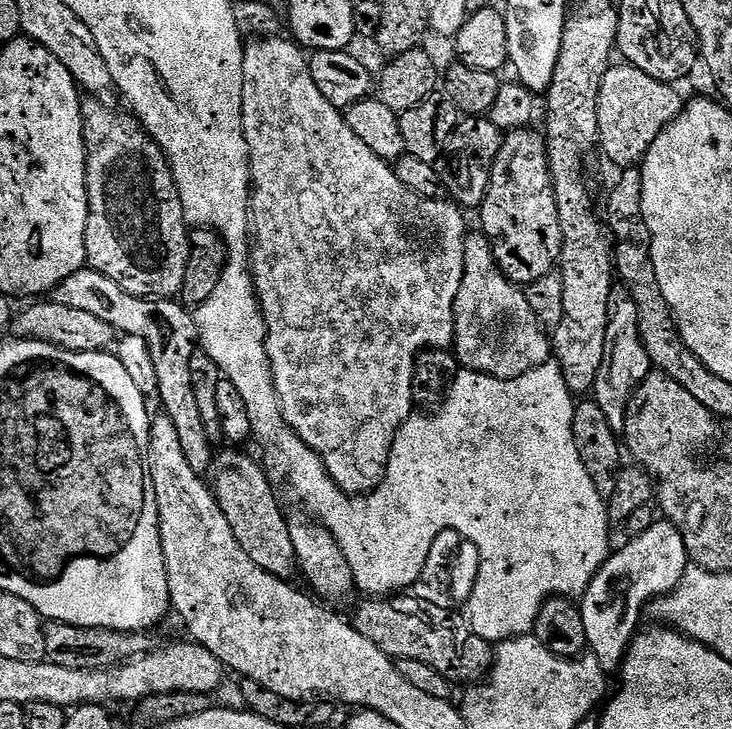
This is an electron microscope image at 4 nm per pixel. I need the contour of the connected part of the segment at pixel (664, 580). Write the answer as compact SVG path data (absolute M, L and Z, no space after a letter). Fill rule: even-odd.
M658 518L631 539L625 548L617 552L615 549L609 555L578 600L582 623L586 626L588 648L599 658L600 665L608 674L615 673L623 665L628 647L641 627L640 611L655 598L675 590L690 566L686 542L682 542L682 534L667 518Z

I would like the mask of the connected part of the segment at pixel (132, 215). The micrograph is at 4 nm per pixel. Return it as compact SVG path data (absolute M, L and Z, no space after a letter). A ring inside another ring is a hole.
M92 98L96 100L85 99L83 101L84 106L84 145L88 153L86 154L86 184L88 186L88 225L86 226L86 254L88 255L87 263L94 270L98 270L102 274L106 274L114 282L118 282L118 286L122 286L124 290L135 296L154 296L157 298L176 298L184 291L184 279L186 278L186 262L190 262L190 250L192 249L192 238L190 235L190 225L187 218L184 217L184 207L182 206L182 198L178 194L178 186L174 182L174 174L172 168L168 164L168 157L164 155L164 149L161 148L158 141L145 130L143 124L131 111L125 110L125 112L119 112L116 108L111 108L108 104L103 104L100 98Z

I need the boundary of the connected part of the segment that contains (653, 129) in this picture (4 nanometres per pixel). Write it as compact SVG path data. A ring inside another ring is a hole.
M630 63L618 64L609 67L598 94L598 148L604 151L610 163L617 164L617 169L623 170L643 161L658 134L662 134L665 126L680 112L682 99L673 85L663 84L658 78L638 70Z

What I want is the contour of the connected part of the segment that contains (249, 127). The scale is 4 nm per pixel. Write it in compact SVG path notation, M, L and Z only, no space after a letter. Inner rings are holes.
M272 34L267 38L249 39L244 45L244 61L242 62L242 74L244 75L244 85L242 86L242 126L244 127L246 142L248 143L248 157L252 163L252 191L250 193L250 228L254 233L254 243L250 248L252 280L256 283L256 297L260 299L260 312L264 315L264 331L266 333L264 341L266 342L268 361L272 367L274 386L276 387L278 402L280 403L280 409L284 415L284 420L296 431L298 436L302 438L302 442L306 442L306 446L310 446L310 450L314 450L320 455L322 462L326 466L326 470L332 475L332 481L335 482L343 492L349 494L367 494L371 492L377 484L383 482L384 475L388 469L388 460L392 457L392 443L396 437L396 432L406 423L409 416L413 415L414 401L412 399L412 383L414 382L416 356L420 352L425 350L451 349L453 347L451 345L452 339L456 336L454 355L456 359L459 360L461 368L469 368L475 372L484 372L487 376L496 376L500 380L509 380L515 376L526 374L526 370L534 370L538 366L549 363L550 357L553 355L552 345L550 343L549 333L546 331L544 325L538 322L538 318L534 318L534 310L530 310L530 302L526 302L524 288L514 283L513 280L509 280L508 275L496 265L496 259L492 253L492 243L488 241L487 236L480 230L476 230L473 236L468 236L468 224L464 221L465 213L462 211L460 205L455 202L449 202L444 198L425 198L404 185L396 176L393 165L389 163L389 161L383 160L378 154L374 154L374 150L370 150L370 146L366 146L366 142L362 142L362 138L358 138L358 134L350 128L345 120L345 113L341 111L341 109L333 106L331 102L324 97L322 90L318 90L318 86L314 84L314 78L308 69L309 57L305 55L300 45L293 42L291 39L285 38L285 40L279 40L278 37L279 35Z

